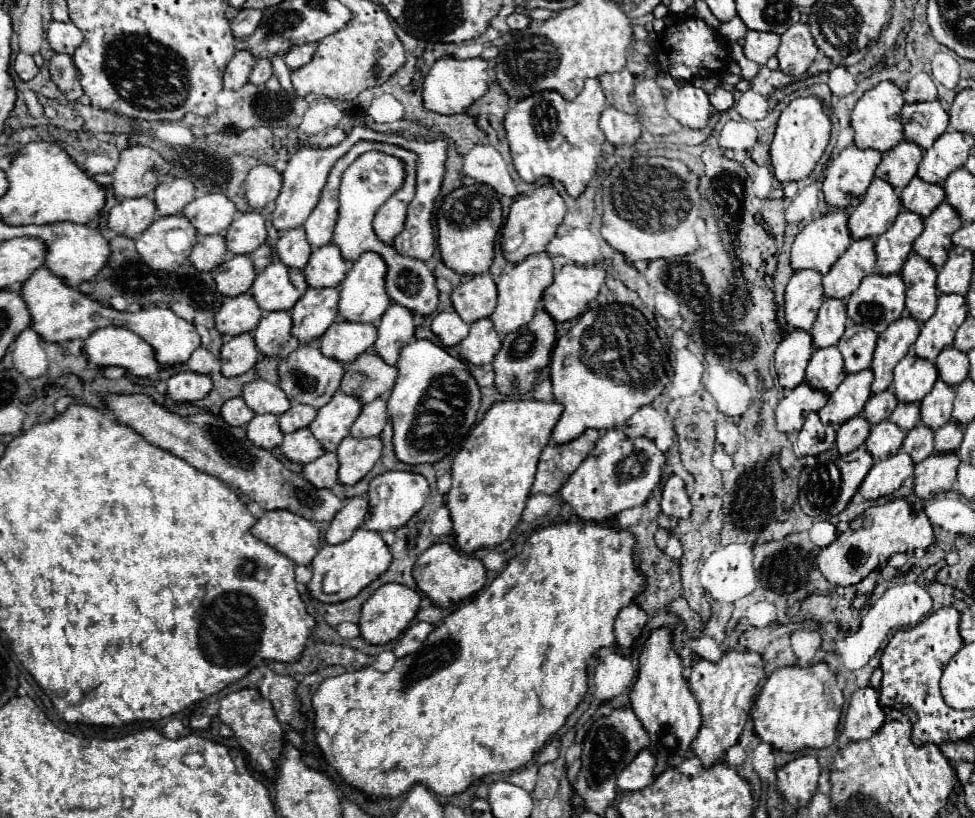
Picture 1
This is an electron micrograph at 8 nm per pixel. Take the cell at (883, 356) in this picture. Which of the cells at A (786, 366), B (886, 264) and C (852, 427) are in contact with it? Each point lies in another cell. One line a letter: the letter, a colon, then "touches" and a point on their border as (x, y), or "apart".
A: apart
B: apart
C: apart

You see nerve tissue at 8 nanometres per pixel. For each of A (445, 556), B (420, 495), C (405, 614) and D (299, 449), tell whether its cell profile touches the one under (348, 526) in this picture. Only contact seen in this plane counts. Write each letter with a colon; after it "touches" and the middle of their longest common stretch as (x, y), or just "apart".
A: apart
B: touches (367, 509)
C: apart
D: apart

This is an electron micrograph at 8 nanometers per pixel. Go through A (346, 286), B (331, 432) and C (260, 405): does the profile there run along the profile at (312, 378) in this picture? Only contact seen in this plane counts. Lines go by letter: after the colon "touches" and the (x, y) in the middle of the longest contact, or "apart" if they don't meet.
A: apart
B: touches (329, 400)
C: touches (284, 393)

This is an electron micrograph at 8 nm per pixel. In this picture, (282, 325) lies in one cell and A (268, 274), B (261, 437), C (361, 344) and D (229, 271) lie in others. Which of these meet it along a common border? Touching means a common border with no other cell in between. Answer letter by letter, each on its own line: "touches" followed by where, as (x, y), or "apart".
A: touches (276, 310)
B: apart
C: apart
D: apart

